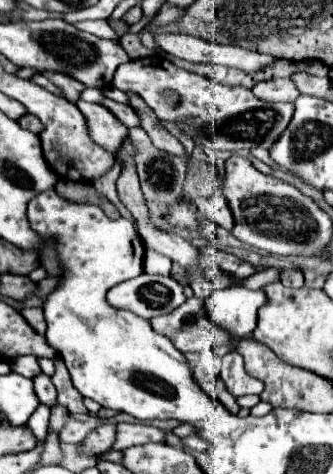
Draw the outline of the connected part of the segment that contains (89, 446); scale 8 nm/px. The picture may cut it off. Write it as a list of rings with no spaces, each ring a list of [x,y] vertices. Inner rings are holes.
[[[102,424],[94,432],[90,432],[82,442],[82,452],[90,456],[98,456],[112,448],[116,440],[116,424]]]

